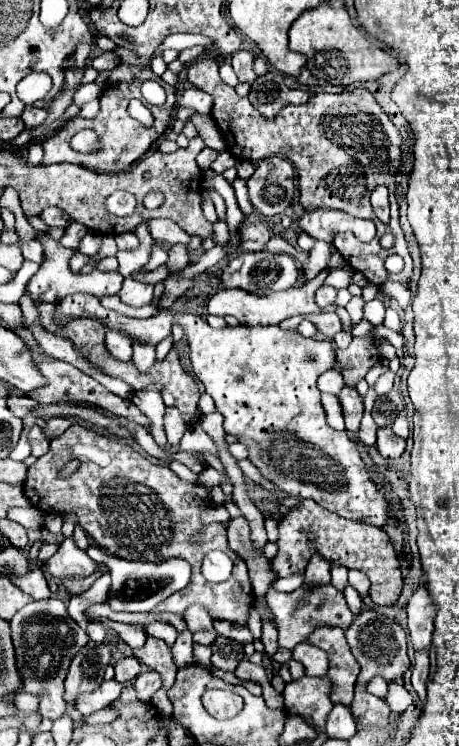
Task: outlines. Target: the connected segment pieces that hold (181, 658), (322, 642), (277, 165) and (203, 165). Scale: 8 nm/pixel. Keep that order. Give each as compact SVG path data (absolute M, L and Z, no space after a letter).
M190 629L180 631L180 633L178 633L178 639L176 639L176 643L174 643L172 647L174 647L174 665L176 665L178 669L188 667L188 665L194 663L194 661L192 661L194 643L192 643L192 633L190 633Z
M326 627L324 629L314 629L308 639L308 645L316 645L322 651L328 653L330 659L330 669L328 669L328 679L332 683L330 689L330 701L332 703L342 703L342 705L350 705L352 697L354 697L354 683L358 679L358 671L360 665L354 659L354 655L350 653L348 645L346 645L346 637L342 629L332 629Z
M266 157L246 183L248 197L262 215L282 215L294 195L294 167L288 159Z
M204 147L204 149L198 153L198 167L200 167L202 171L210 169L212 161L214 161L218 155L220 155L220 151L214 151L214 149L210 149L210 147Z

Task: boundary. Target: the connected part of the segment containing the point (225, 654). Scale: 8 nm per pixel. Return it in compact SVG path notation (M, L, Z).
M216 637L216 641L210 647L214 651L212 665L222 671L234 671L244 657L244 647L228 637Z

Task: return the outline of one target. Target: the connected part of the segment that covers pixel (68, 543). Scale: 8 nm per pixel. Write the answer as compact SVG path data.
M66 539L60 549L42 565L54 579L82 579L98 569L98 563L88 557L86 551L78 549L72 539Z

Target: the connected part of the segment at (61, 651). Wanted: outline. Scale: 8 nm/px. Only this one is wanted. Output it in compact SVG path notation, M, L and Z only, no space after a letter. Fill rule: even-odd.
M44 599L32 601L22 607L14 619L10 621L12 641L16 649L16 665L24 677L22 691L40 695L40 713L52 721L60 719L66 713L64 703L64 677L68 673L68 665L74 655L90 641L88 633L76 625L76 621L68 615L66 605L60 599Z

